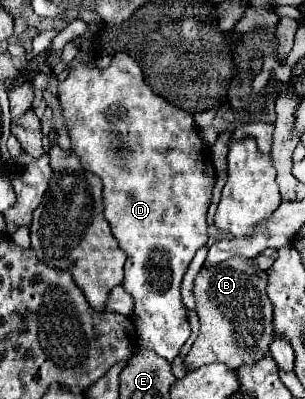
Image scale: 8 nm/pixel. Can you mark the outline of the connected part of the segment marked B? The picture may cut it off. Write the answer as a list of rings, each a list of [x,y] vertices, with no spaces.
[[[233,257],[221,265],[199,271],[193,295],[201,331],[183,359],[189,371],[215,361],[225,363],[229,369],[237,369],[241,365],[253,365],[269,353],[273,341],[273,307],[265,287],[267,273],[253,267],[245,257]]]

